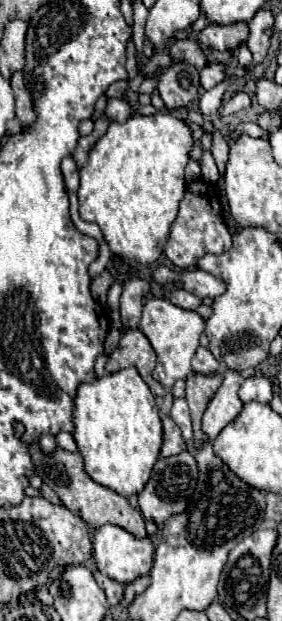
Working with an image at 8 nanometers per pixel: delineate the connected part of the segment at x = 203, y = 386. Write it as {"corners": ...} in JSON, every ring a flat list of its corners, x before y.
{"corners":[[191,374,187,380,187,404,191,408,191,420,193,420,193,430,195,430,195,442,203,442,207,440,207,436,201,432,201,416,207,408,207,402,211,400,211,396,217,392,219,384,223,382,221,374,211,374,211,376,203,376,203,374]]}

